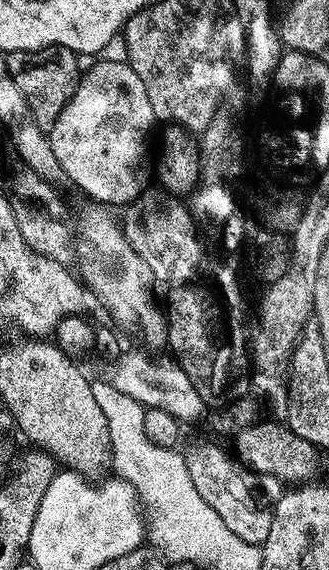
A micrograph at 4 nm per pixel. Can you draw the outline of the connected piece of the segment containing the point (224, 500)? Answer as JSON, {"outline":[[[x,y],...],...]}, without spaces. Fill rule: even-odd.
{"outline":[[[203,445],[195,453],[188,454],[191,483],[195,483],[195,491],[203,495],[203,503],[207,503],[207,507],[211,507],[211,511],[215,511],[239,539],[262,546],[271,532],[273,508],[282,495],[283,483],[267,473],[254,473],[248,465],[230,454],[229,457],[213,445]]]}

